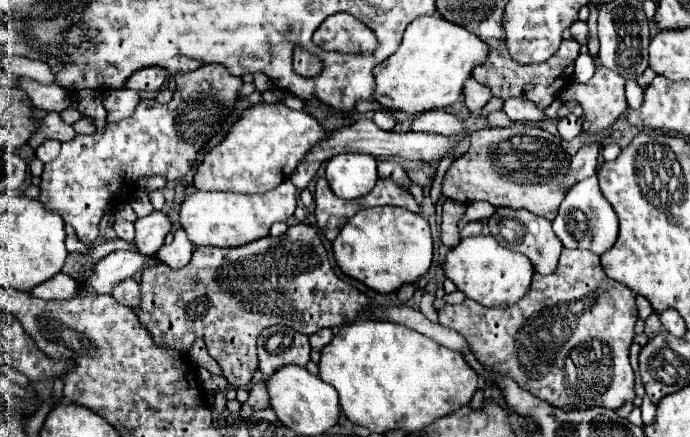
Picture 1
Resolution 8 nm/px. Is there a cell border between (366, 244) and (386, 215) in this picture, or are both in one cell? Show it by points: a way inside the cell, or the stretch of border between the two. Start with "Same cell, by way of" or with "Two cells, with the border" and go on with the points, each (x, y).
Same cell, by way of (374, 232)

